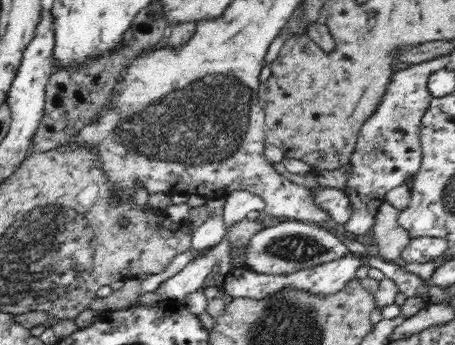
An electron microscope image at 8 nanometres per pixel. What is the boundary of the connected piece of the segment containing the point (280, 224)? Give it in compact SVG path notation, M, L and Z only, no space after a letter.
M296 219L268 223L262 231L251 237L249 244L245 265L250 270L262 274L289 274L334 261L351 253L336 234L321 228L320 225L306 224L305 221Z

